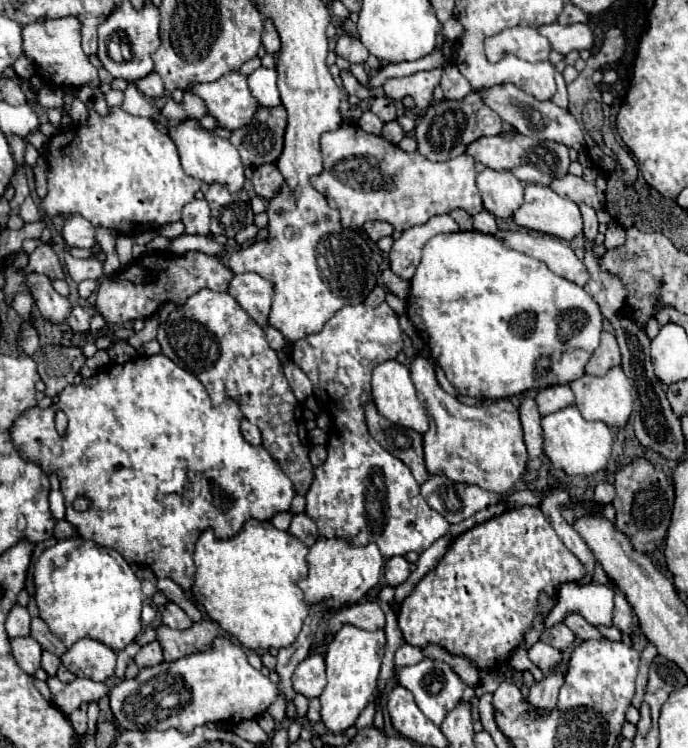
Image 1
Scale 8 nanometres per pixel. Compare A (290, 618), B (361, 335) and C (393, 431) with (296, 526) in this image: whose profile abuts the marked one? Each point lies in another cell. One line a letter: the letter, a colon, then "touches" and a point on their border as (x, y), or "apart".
A: touches (298, 539)
B: touches (313, 522)
C: apart

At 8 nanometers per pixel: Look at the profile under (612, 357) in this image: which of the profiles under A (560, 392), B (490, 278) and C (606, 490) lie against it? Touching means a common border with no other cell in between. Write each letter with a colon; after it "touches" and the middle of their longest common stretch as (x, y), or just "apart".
A: apart
B: touches (594, 352)
C: apart

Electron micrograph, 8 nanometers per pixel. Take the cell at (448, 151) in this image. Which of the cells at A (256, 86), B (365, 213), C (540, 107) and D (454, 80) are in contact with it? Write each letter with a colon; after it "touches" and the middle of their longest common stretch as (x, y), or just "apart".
A: apart
B: touches (438, 160)
C: touches (491, 108)
D: touches (459, 99)

